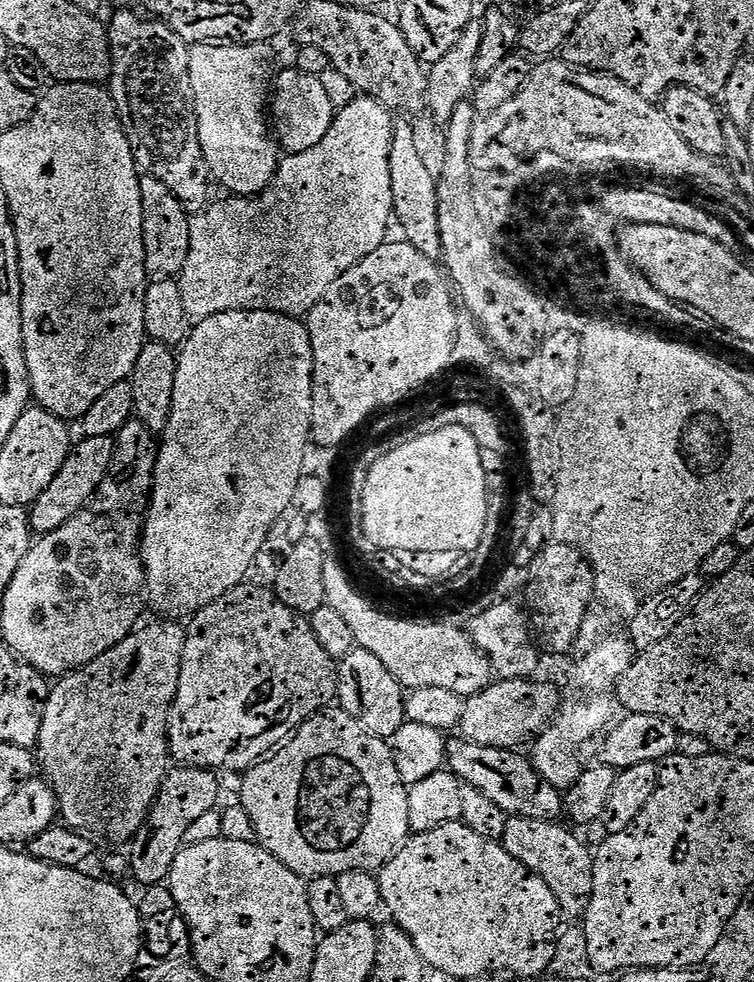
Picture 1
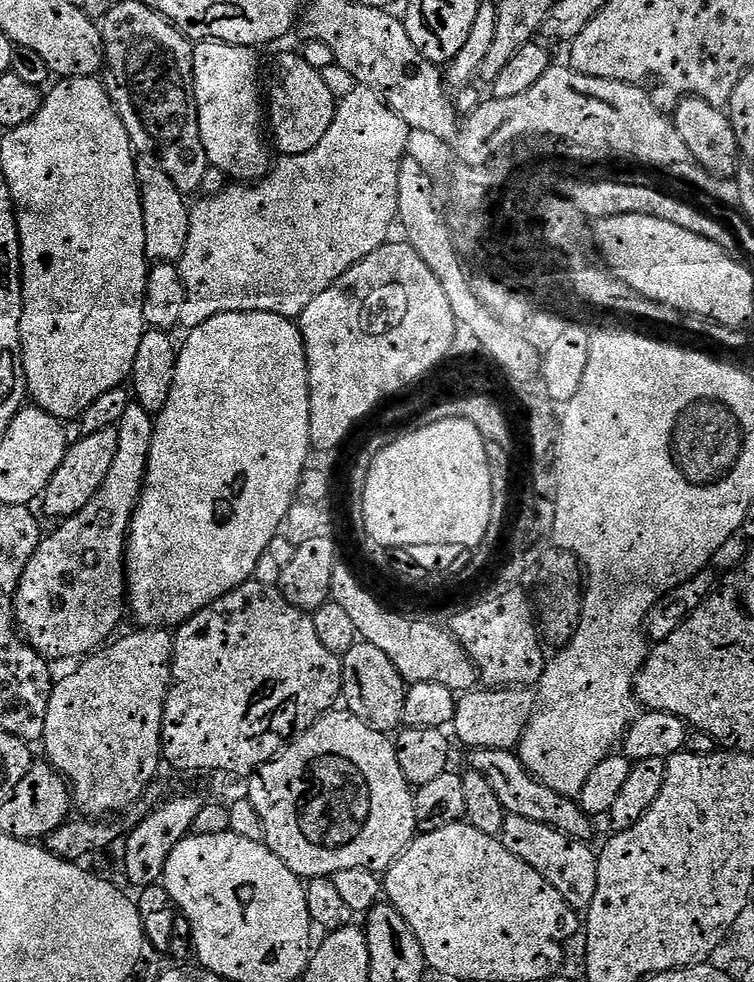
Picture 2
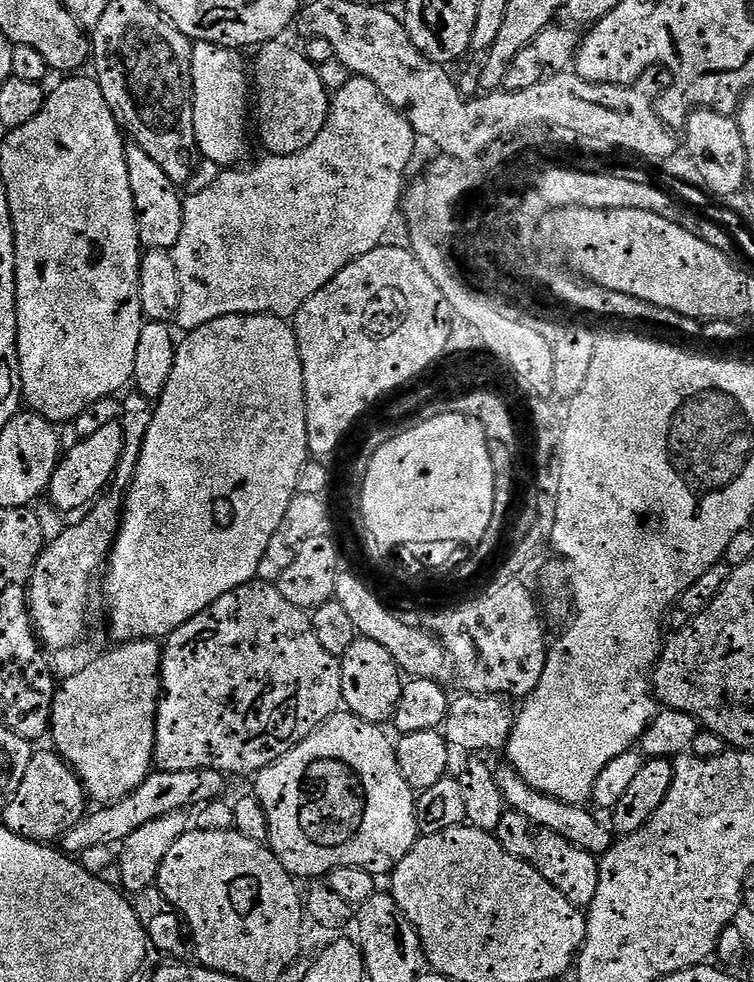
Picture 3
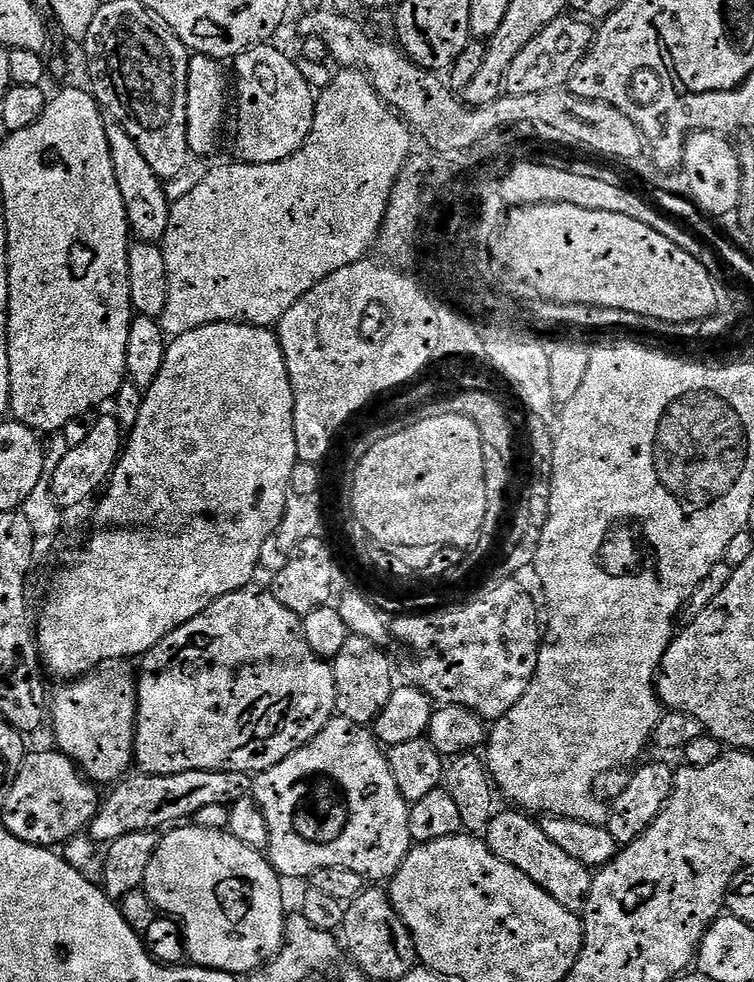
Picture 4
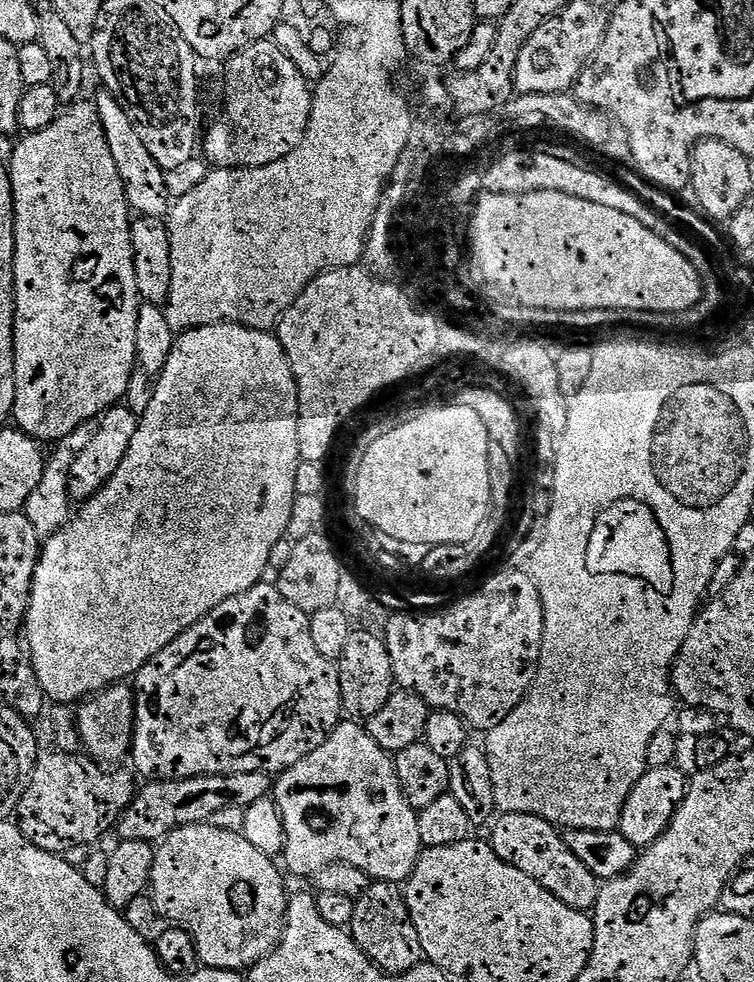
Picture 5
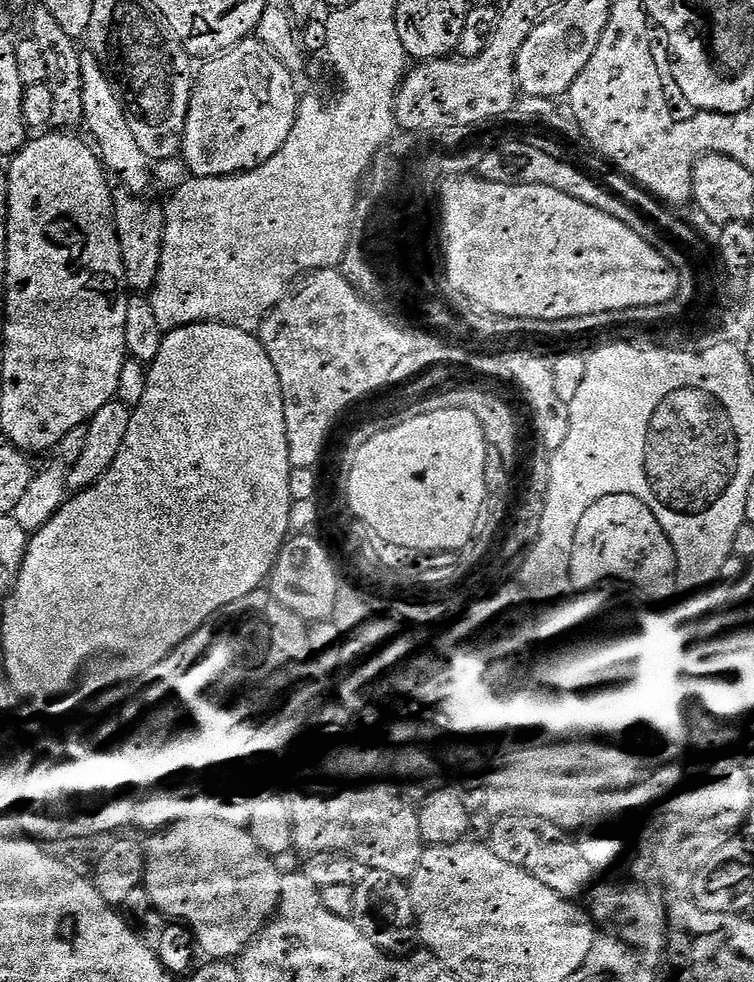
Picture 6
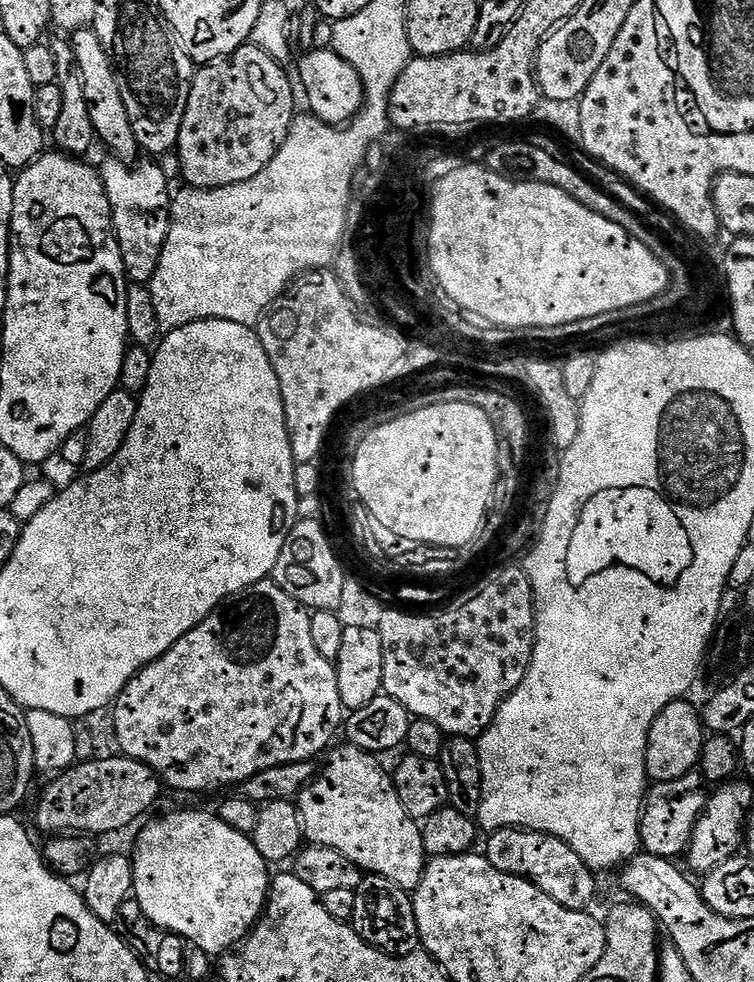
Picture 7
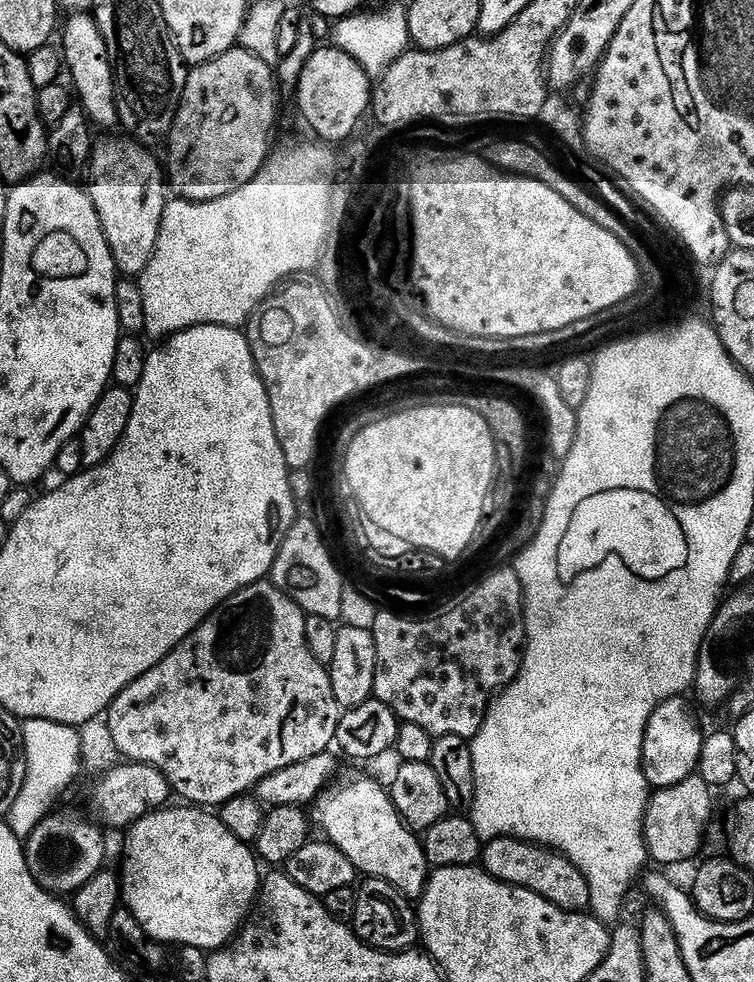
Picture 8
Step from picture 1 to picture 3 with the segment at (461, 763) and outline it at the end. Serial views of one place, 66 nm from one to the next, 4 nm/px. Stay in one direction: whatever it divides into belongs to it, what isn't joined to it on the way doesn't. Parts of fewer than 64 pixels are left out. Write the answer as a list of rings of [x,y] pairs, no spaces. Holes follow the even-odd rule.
[[[511,766],[495,769],[498,790],[502,790],[504,803],[513,812],[520,816],[525,816],[533,824],[552,833],[553,836],[566,838],[574,846],[578,846],[583,852],[588,852],[594,857],[601,857],[611,850],[614,843],[614,833],[607,823],[604,824],[592,812],[587,812],[588,808],[579,804],[567,804],[558,798],[547,796],[531,788],[524,781],[523,777]]]

